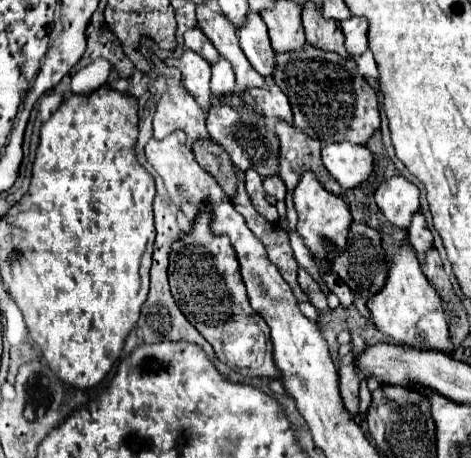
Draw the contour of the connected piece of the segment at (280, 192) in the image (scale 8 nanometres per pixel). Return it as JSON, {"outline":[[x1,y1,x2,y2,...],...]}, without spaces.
{"outline":[[278,176,264,178,264,190,266,190,266,194,272,194,276,200,284,200,284,196,286,196,286,186]]}

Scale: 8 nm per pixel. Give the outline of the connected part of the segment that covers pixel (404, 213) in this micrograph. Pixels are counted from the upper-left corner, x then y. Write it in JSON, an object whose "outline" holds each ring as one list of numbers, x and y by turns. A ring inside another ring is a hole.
{"outline":[[392,176,380,182,380,186,376,188,374,200,392,224,400,228,408,228,412,214,420,210,418,196,420,196,418,186,414,186,404,176]]}

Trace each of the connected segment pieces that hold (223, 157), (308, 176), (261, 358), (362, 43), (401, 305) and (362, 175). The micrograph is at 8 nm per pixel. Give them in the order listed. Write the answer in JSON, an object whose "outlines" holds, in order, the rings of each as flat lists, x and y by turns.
{"outlines":[[[202,138,202,142,194,142,192,152,198,164,218,180,228,196,232,196,236,190,236,174,232,170,228,154,218,146,218,142,214,142,214,138]],[[302,172,302,178,298,182,294,190,293,202,296,212,298,213,298,234,304,236,304,244,308,246,308,250,322,260,324,270,330,270,328,262,326,262,326,252,322,248,322,238,328,238,330,242,334,242,338,246,338,250,344,252,346,246,346,236,348,236,348,228,352,224,352,216,348,210,348,204,342,196,330,194,324,190,324,186,318,182,314,172]],[[202,202,192,230,174,242,168,266,172,296,186,320,194,324,194,328,198,328,198,332,212,344,216,356,226,366,236,368,236,372,250,378,278,378,278,370,270,356,270,330,248,304,246,286,242,282,238,258,230,246,230,238,214,236,210,220,210,202]],[[346,18,340,22,346,38,346,50,350,56,360,56,368,46,368,20,366,18]],[[408,244,396,246,396,252,392,256,388,278,378,294,368,298,368,308,372,312,374,324,378,330,386,336,392,336,396,342,408,344,412,348,424,348,424,350,440,350,440,352,452,352,452,340,448,332,448,322,444,318,442,300,438,292,432,288,432,284,422,274,416,252]],[[352,142,322,146,322,162,344,190,358,186,372,172,372,152,366,146]]]}

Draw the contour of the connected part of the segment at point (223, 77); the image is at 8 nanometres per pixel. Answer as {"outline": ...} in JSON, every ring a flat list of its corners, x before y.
{"outline":[[218,58,218,62,212,64,212,80,210,80,210,88,214,96,222,96,228,92,234,92,234,70,230,70,230,62,226,62,226,58]]}

